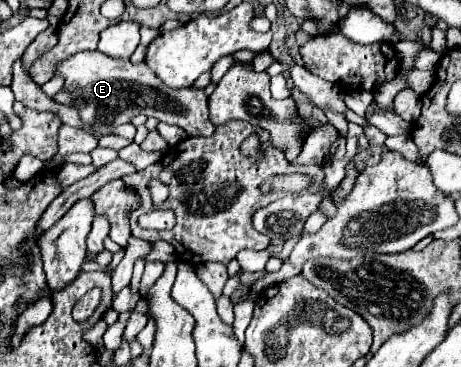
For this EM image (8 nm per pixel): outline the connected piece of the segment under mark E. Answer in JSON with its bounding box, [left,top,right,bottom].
[57,52,209,136]

